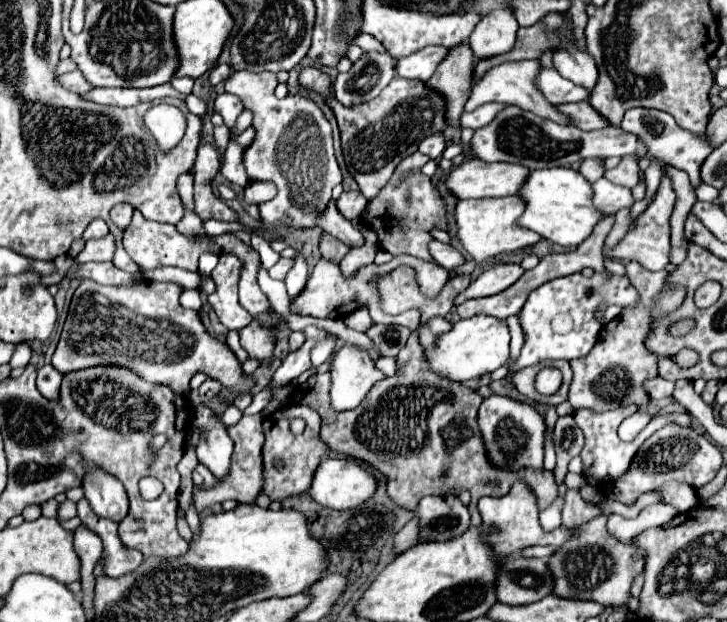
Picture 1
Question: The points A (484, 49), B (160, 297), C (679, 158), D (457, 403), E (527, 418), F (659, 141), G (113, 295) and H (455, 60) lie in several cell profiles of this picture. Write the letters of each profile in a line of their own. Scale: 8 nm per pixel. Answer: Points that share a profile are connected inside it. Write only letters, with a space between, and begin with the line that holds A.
A
B G
C F
D
E
H

